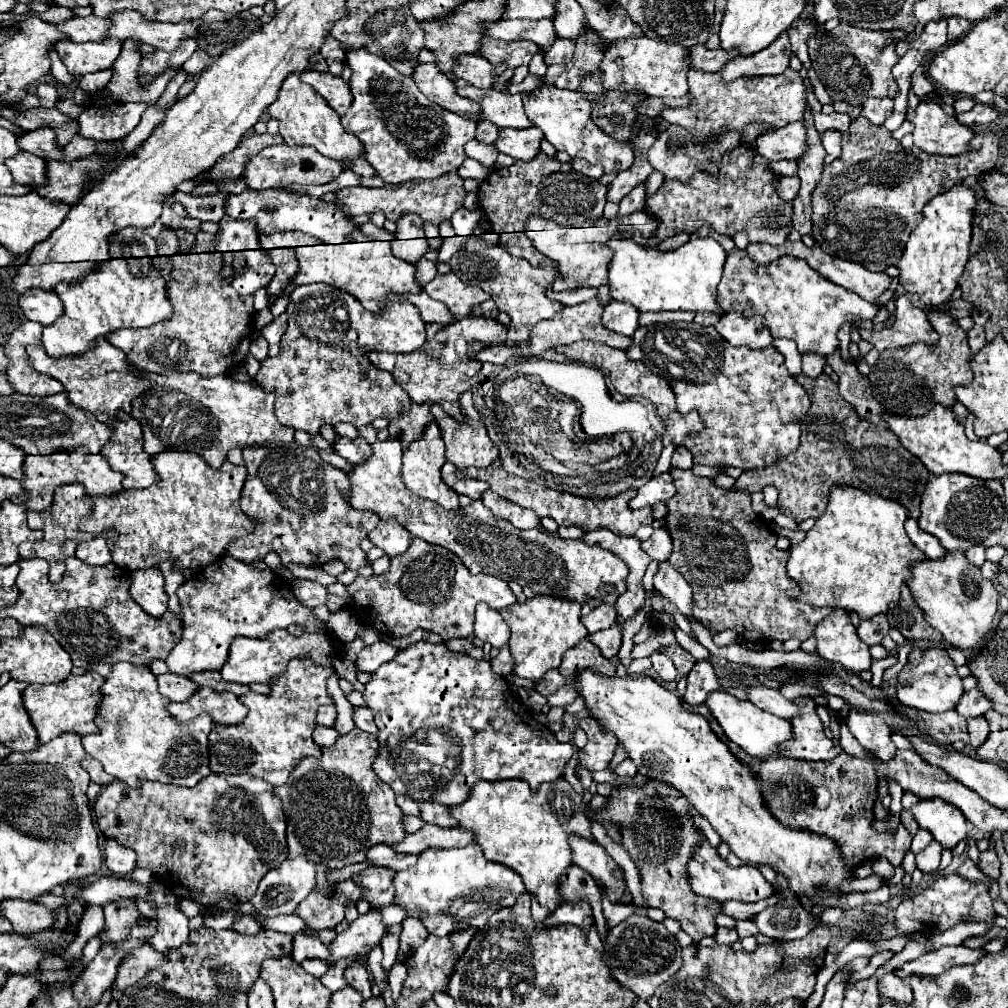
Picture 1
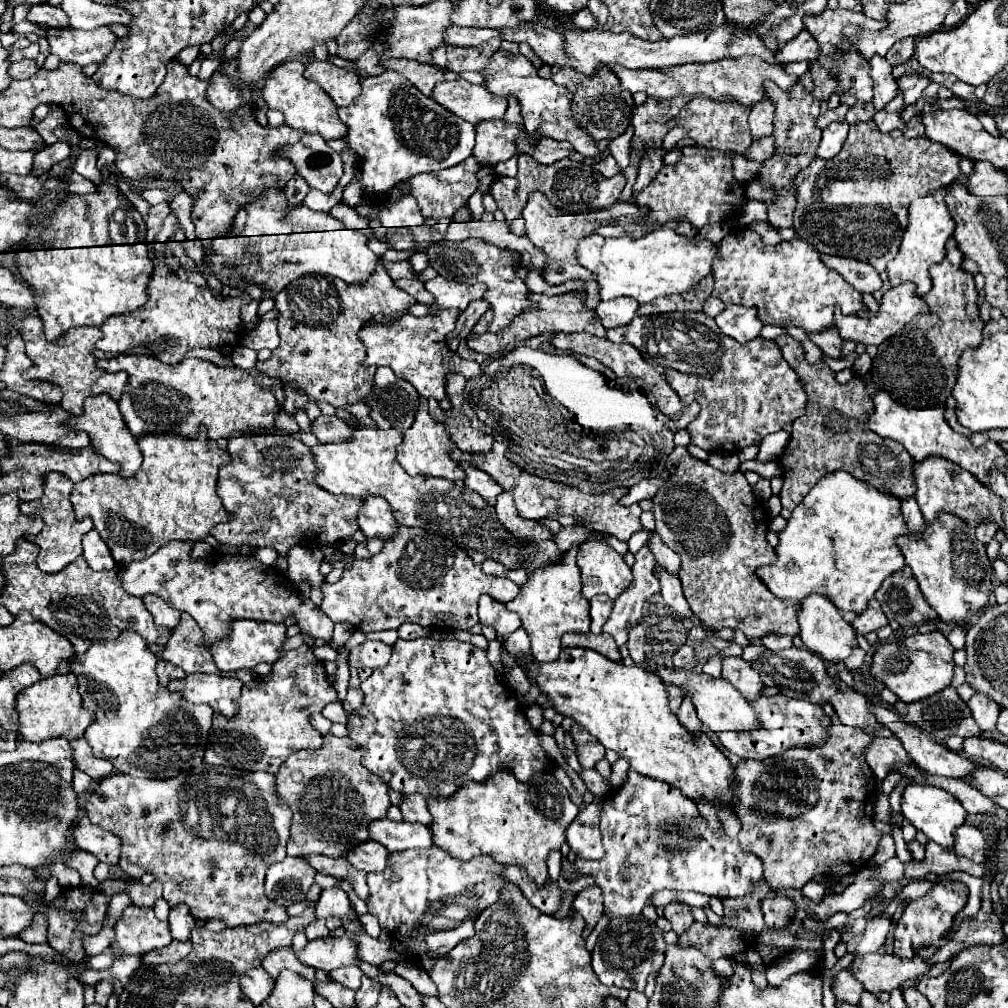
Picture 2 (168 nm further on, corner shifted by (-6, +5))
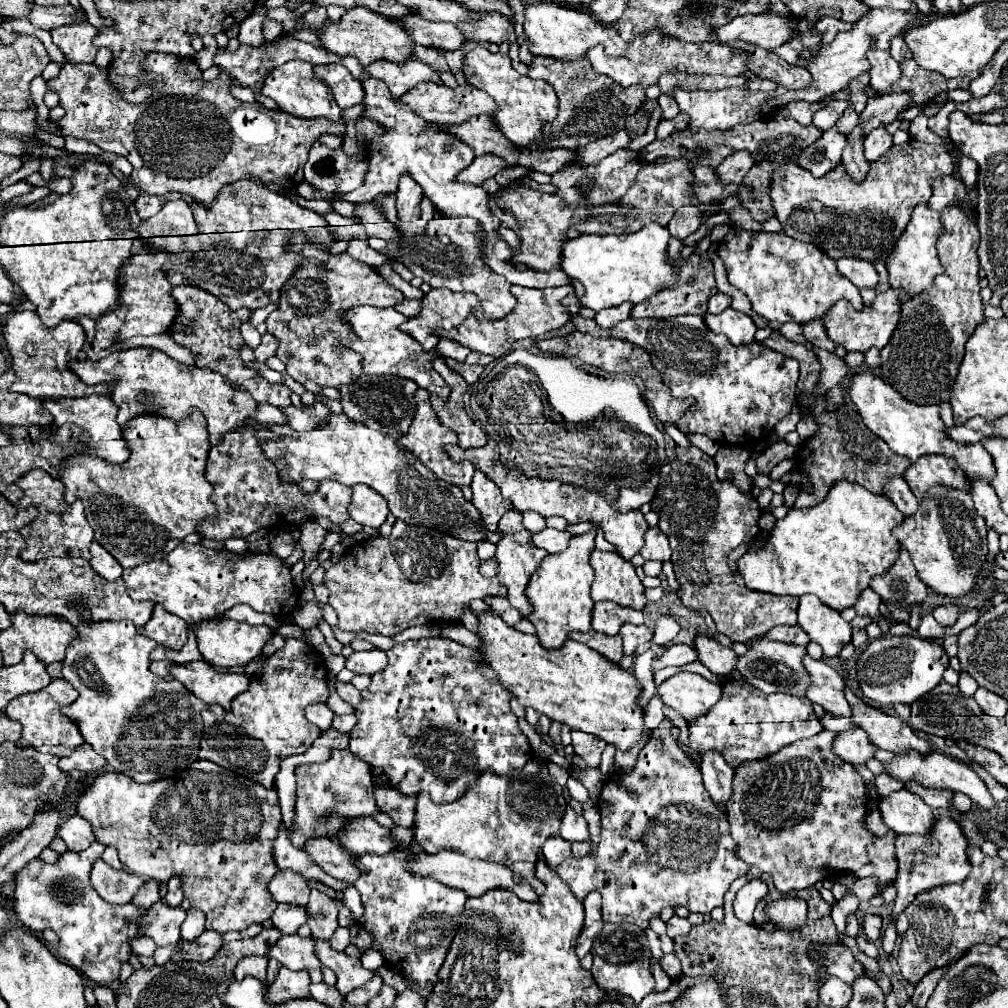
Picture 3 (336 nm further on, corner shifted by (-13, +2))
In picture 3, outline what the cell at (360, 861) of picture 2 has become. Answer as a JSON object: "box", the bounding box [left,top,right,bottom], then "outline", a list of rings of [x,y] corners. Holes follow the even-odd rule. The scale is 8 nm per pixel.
{"box":[304,839,356,883],"outline":[[[308,839],[304,851],[324,873],[348,883],[356,881],[356,867],[352,867],[354,857],[346,855],[338,843],[332,843],[330,839]]]}

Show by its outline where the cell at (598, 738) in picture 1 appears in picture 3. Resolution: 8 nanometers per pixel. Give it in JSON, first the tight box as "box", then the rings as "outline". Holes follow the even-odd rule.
{"box":[572,731,606,767],"outline":[[[572,731],[572,747],[574,753],[580,755],[590,767],[598,767],[606,743],[602,739],[596,739],[596,735],[588,735],[584,731]]]}

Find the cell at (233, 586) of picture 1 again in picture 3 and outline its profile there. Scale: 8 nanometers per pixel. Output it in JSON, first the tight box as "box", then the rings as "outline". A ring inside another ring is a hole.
{"box":[122,543,296,623],"outline":[[[180,543],[174,551],[170,551],[164,559],[144,563],[132,569],[124,569],[122,579],[128,585],[128,595],[134,601],[154,601],[160,603],[166,611],[182,617],[186,623],[196,623],[200,619],[210,619],[216,615],[224,615],[238,603],[250,605],[254,611],[270,613],[274,617],[290,615],[296,607],[296,585],[290,577],[290,567],[284,559],[278,559],[270,553],[228,553],[226,549],[206,549],[200,543]]]}

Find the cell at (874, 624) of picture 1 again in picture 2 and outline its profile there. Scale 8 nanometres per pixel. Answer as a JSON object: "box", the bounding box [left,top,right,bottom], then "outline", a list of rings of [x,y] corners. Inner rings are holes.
{"box":[853,600,889,636],"outline":[[[873,600],[871,604],[869,604],[869,608],[865,610],[865,612],[861,612],[855,620],[853,620],[853,628],[855,628],[855,632],[857,634],[861,634],[861,636],[867,636],[869,632],[877,632],[879,628],[883,628],[883,626],[887,626],[889,624],[889,620],[885,618],[885,614],[881,612],[881,606],[877,604],[877,600]]]}

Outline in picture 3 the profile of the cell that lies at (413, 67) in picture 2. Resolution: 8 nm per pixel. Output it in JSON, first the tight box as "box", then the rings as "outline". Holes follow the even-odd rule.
{"box":[366,59,440,97],"outline":[[[380,59],[380,61],[370,63],[366,67],[366,71],[372,77],[384,81],[394,97],[404,95],[404,91],[410,91],[412,87],[416,87],[422,81],[440,79],[440,75],[432,67],[428,67],[426,63],[422,63],[418,59],[408,59],[408,61],[402,61],[402,63]]]}

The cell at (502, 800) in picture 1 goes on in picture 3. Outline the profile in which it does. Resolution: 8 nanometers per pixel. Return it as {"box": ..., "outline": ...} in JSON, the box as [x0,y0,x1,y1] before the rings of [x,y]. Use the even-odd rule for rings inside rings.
{"box":[414,759,566,895],"outline":[[[530,759],[522,771],[508,775],[484,771],[484,775],[468,783],[462,797],[442,805],[432,803],[428,795],[418,793],[414,809],[414,841],[426,853],[450,849],[464,853],[470,859],[500,863],[512,869],[514,875],[528,879],[530,887],[542,895],[544,883],[536,879],[534,867],[544,841],[558,833],[566,799],[562,795],[562,787],[550,775],[542,775],[538,771],[546,769],[534,759]]]}

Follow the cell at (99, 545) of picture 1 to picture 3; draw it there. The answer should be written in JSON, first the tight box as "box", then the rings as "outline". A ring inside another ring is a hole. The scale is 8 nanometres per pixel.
{"box":[90,541,122,581],"outline":[[[92,541],[90,545],[90,565],[98,575],[108,581],[116,581],[122,575],[120,563],[112,555],[108,555],[108,551],[104,551],[104,547],[100,547],[100,543],[96,541]]]}

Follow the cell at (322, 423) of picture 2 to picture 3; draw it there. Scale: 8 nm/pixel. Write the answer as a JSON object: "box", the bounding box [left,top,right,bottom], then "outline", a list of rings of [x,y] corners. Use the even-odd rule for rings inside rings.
{"box":[282,403,330,431],"outline":[[[312,403],[312,405],[288,405],[282,409],[282,413],[288,419],[288,425],[294,431],[312,431],[312,427],[318,427],[322,419],[330,413],[322,403]]]}

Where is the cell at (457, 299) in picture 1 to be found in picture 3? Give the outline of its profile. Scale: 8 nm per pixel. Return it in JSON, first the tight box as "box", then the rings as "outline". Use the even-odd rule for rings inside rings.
{"box":[400,289,478,343],"outline":[[[432,289],[424,299],[420,313],[410,317],[400,329],[420,343],[438,327],[456,327],[460,325],[478,305],[476,295],[472,293],[452,293],[448,289]]]}

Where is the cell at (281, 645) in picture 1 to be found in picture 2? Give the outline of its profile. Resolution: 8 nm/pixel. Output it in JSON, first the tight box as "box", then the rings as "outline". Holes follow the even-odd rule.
{"box":[211,620,287,672],"outline":[[[237,620],[233,624],[231,638],[213,646],[211,654],[215,664],[221,672],[235,672],[235,670],[253,670],[257,664],[267,662],[273,664],[283,656],[283,642],[287,640],[287,626],[285,624],[257,624],[253,620]]]}

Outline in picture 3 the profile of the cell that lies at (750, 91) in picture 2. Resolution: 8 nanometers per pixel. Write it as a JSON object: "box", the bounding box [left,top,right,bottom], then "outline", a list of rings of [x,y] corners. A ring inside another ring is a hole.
{"box":[586,29,746,87],"outline":[[[660,29],[646,31],[636,35],[622,57],[606,55],[602,45],[596,45],[586,51],[586,59],[592,63],[594,71],[612,77],[622,87],[630,85],[654,85],[662,71],[690,71],[690,73],[706,73],[706,75],[742,75],[746,71],[746,59],[740,53],[732,53],[728,45],[718,43],[684,43],[672,35],[662,33]]]}

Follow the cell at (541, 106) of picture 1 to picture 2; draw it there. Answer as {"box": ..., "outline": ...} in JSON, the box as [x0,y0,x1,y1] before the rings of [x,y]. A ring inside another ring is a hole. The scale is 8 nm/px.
{"box":[483,52,601,158],"outline":[[[497,52],[497,54],[491,56],[489,68],[483,74],[485,74],[485,80],[487,80],[485,86],[493,94],[503,96],[503,98],[507,98],[509,94],[515,94],[519,98],[521,112],[523,112],[523,118],[525,118],[525,128],[529,132],[541,130],[541,134],[545,134],[547,138],[567,140],[577,152],[581,152],[587,158],[599,158],[601,156],[597,142],[573,120],[573,112],[571,112],[573,94],[565,86],[557,86],[553,80],[541,78],[537,74],[537,68],[525,56],[517,54],[509,62],[505,62],[505,52]]]}

